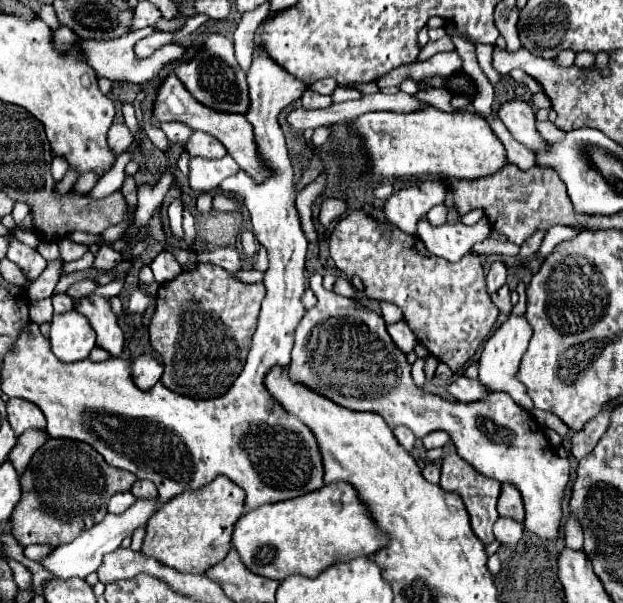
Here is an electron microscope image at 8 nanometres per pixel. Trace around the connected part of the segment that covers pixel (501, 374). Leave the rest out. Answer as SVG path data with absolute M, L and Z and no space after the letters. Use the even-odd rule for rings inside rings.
M508 315L508 319L496 329L496 333L486 341L484 349L482 349L482 355L478 359L478 365L480 365L480 381L490 389L490 391L508 391L512 395L512 399L516 403L520 403L520 407L532 411L532 399L526 395L526 387L522 383L518 383L516 379L516 371L518 371L518 363L528 347L528 341L530 341L530 335L532 335L532 327L526 319L526 315Z

